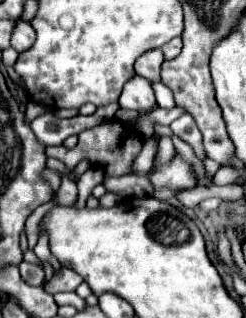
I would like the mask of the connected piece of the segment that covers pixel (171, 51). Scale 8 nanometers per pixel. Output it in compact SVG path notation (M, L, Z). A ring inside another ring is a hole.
M181 37L171 39L171 41L169 41L169 43L165 43L161 49L163 49L165 59L173 59L173 57L177 57L177 55L179 55L179 51L181 51Z

